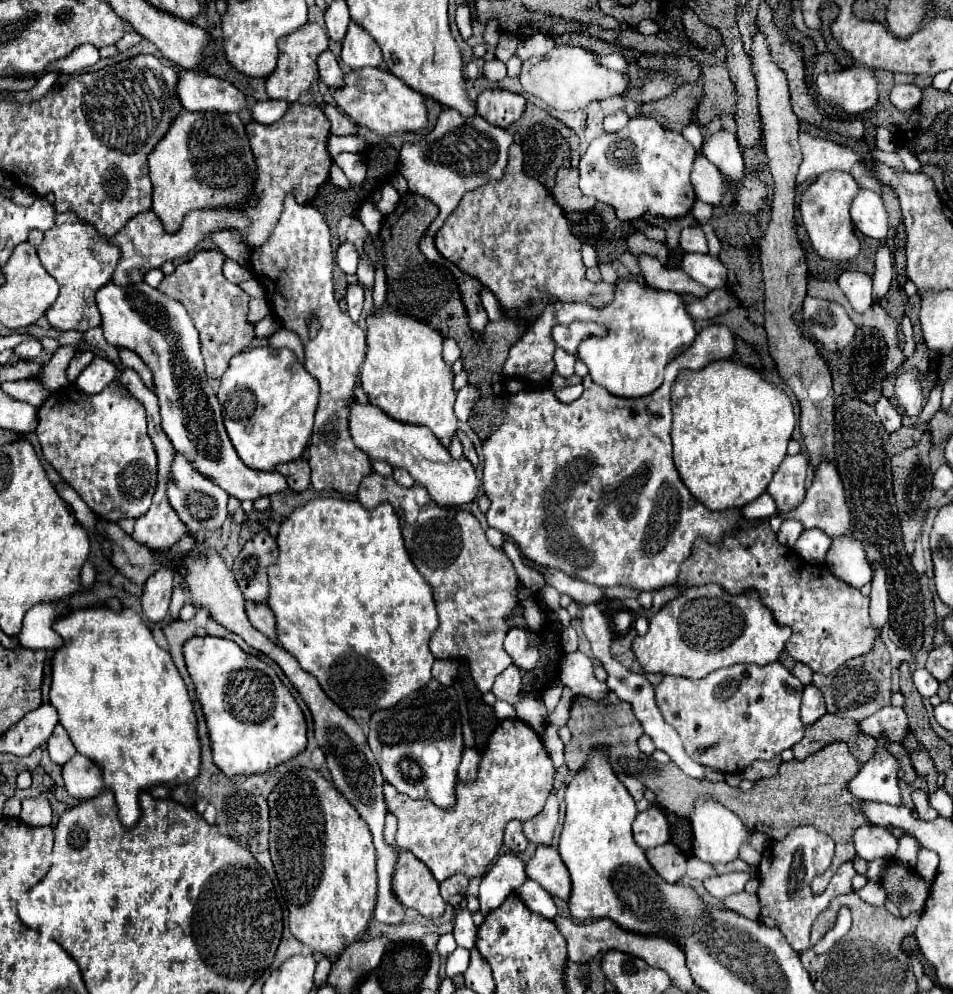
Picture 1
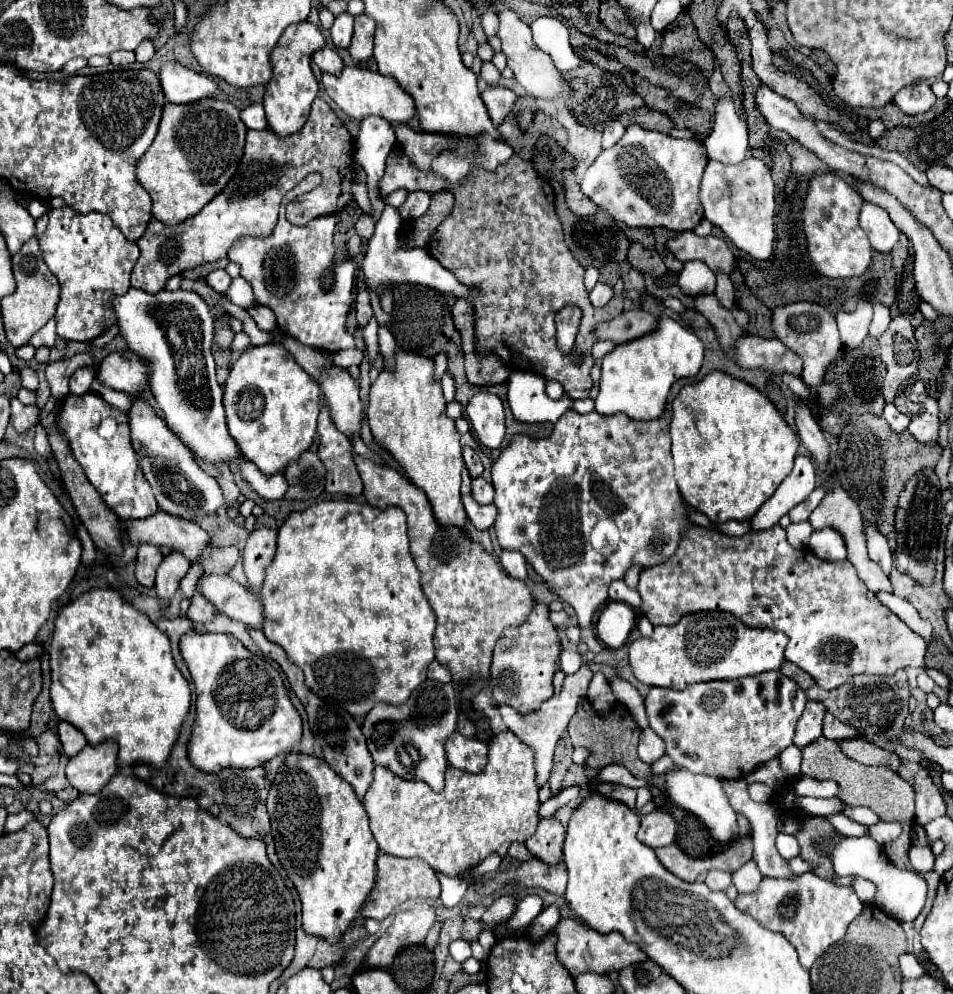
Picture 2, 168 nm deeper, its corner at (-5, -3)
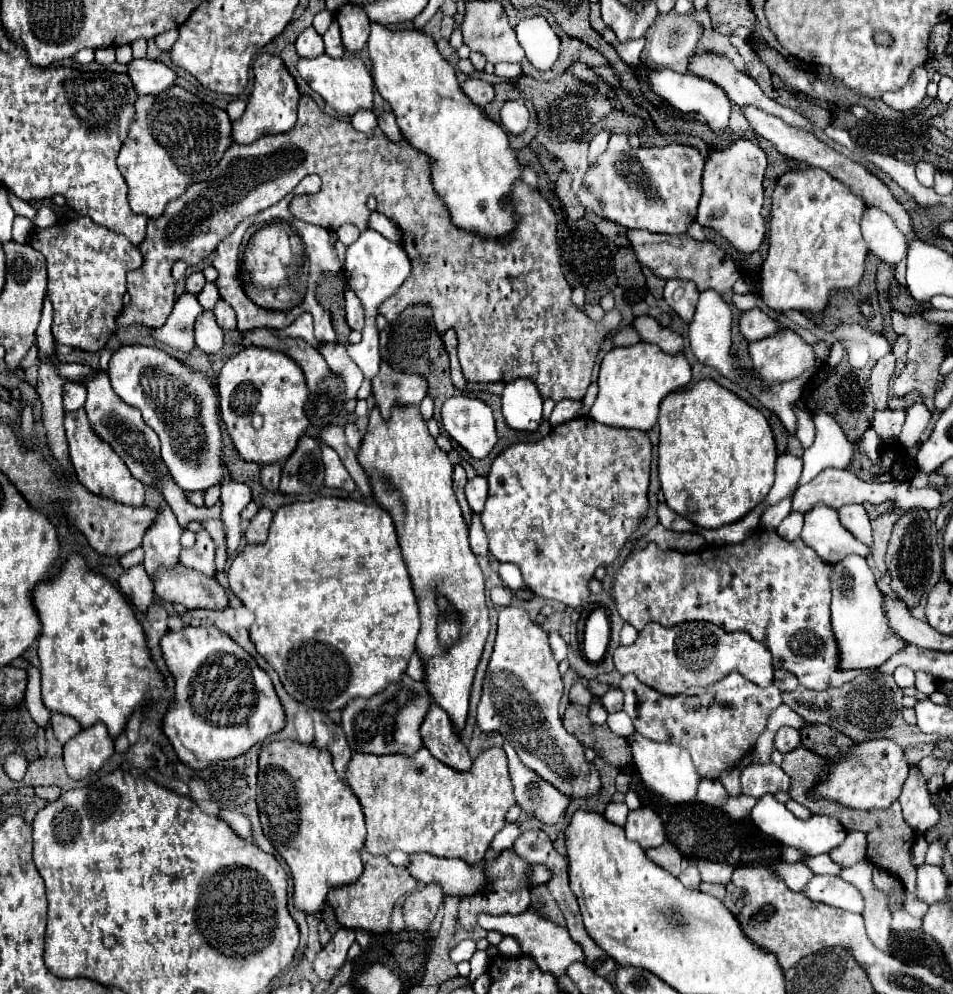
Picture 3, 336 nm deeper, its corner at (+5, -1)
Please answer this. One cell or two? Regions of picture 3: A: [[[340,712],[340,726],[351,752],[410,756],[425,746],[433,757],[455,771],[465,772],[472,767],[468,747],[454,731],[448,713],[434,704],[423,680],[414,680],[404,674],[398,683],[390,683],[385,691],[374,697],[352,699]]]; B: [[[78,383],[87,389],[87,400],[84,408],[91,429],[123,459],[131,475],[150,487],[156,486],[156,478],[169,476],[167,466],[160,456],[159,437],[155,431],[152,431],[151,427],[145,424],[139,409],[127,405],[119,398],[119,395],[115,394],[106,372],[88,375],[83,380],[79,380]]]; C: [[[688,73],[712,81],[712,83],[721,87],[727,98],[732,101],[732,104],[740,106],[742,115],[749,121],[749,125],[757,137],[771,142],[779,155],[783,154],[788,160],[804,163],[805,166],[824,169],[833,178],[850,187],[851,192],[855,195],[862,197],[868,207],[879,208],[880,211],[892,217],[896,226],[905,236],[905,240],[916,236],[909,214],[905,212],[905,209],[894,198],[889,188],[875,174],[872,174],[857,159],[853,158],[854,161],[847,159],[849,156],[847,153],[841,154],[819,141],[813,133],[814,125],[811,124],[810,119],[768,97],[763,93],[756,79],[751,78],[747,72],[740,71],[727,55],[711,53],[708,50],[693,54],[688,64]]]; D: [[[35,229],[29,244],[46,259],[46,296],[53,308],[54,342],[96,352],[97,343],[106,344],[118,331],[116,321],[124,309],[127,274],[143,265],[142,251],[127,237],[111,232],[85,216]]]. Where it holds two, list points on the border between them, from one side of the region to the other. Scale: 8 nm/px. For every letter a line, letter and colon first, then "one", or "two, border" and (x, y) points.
A: two, border (433, 704), (427, 709), (419, 728), (424, 745)
B: one
C: two, border (740, 106), (757, 106), (779, 116), (793, 126), (812, 131)
D: one

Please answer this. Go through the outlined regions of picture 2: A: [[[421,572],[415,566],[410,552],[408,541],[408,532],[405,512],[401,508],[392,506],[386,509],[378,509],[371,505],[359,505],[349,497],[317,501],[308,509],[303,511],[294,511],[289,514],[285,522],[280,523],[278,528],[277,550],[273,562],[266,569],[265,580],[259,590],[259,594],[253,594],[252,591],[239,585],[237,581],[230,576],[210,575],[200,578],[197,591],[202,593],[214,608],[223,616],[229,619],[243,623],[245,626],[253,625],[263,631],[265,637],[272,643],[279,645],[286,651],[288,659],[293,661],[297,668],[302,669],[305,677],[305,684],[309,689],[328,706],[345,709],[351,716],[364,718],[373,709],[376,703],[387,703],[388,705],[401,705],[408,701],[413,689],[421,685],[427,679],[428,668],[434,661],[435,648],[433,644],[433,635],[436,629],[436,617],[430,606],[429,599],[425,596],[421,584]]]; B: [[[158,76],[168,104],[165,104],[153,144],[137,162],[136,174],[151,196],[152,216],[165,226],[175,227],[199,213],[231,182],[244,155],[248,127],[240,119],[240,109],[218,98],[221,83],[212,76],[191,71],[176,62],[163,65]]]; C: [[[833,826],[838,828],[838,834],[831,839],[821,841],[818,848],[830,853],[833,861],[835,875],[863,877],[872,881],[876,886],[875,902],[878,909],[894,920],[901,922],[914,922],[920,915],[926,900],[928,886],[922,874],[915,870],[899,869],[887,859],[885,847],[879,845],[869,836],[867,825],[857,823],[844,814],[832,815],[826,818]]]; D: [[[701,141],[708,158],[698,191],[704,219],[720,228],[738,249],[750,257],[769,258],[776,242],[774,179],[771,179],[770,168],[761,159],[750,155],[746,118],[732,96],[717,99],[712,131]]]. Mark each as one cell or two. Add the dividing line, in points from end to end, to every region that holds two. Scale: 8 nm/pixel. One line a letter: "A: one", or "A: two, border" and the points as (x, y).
A: two, border (257, 595), (262, 605), (263, 619), (261, 628)
B: two, border (217, 98), (206, 97), (186, 104), (168, 103)
C: two, border (838, 833), (840, 832), (847, 836), (868, 836)
D: two, border (750, 155), (735, 164), (726, 164), (714, 159), (708, 160)

